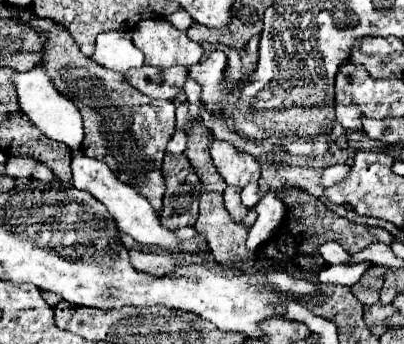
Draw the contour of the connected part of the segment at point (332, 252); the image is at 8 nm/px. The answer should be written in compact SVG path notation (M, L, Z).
M336 241L322 243L322 247L318 247L318 253L326 263L346 263L350 257L350 253L346 253Z

